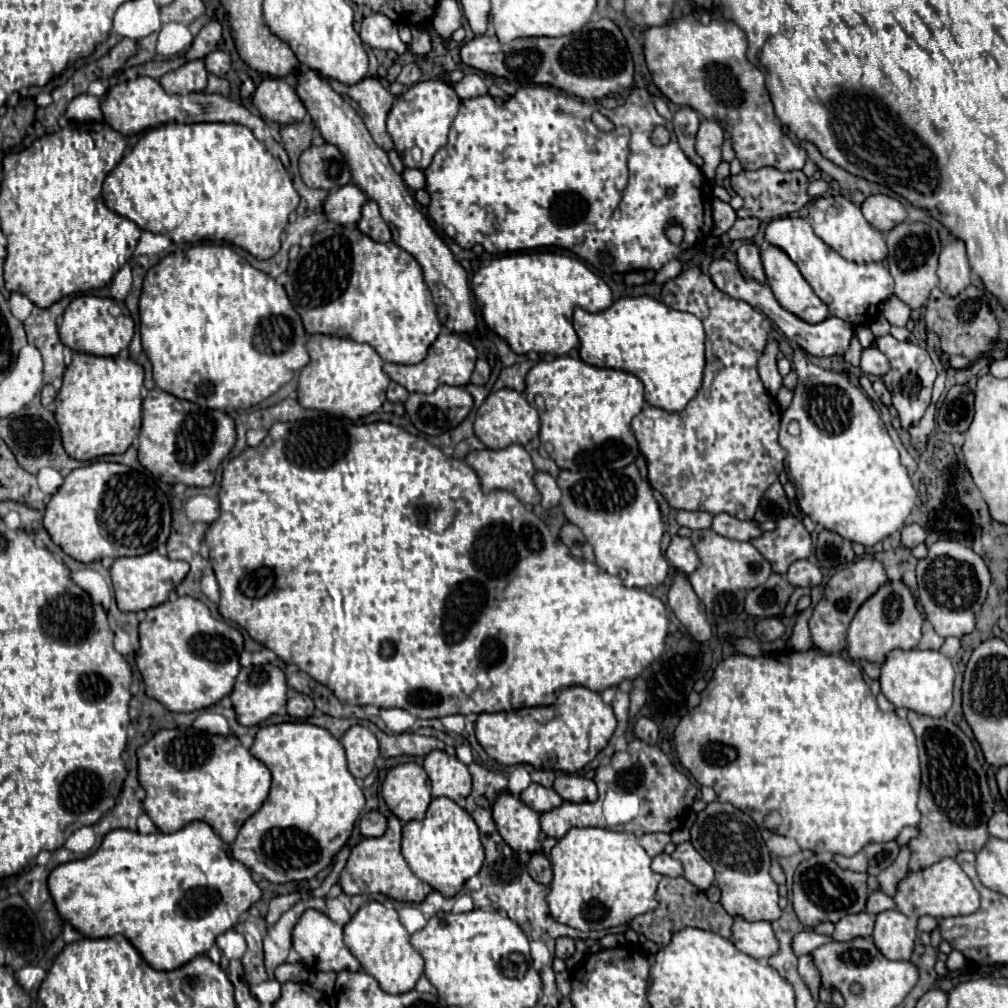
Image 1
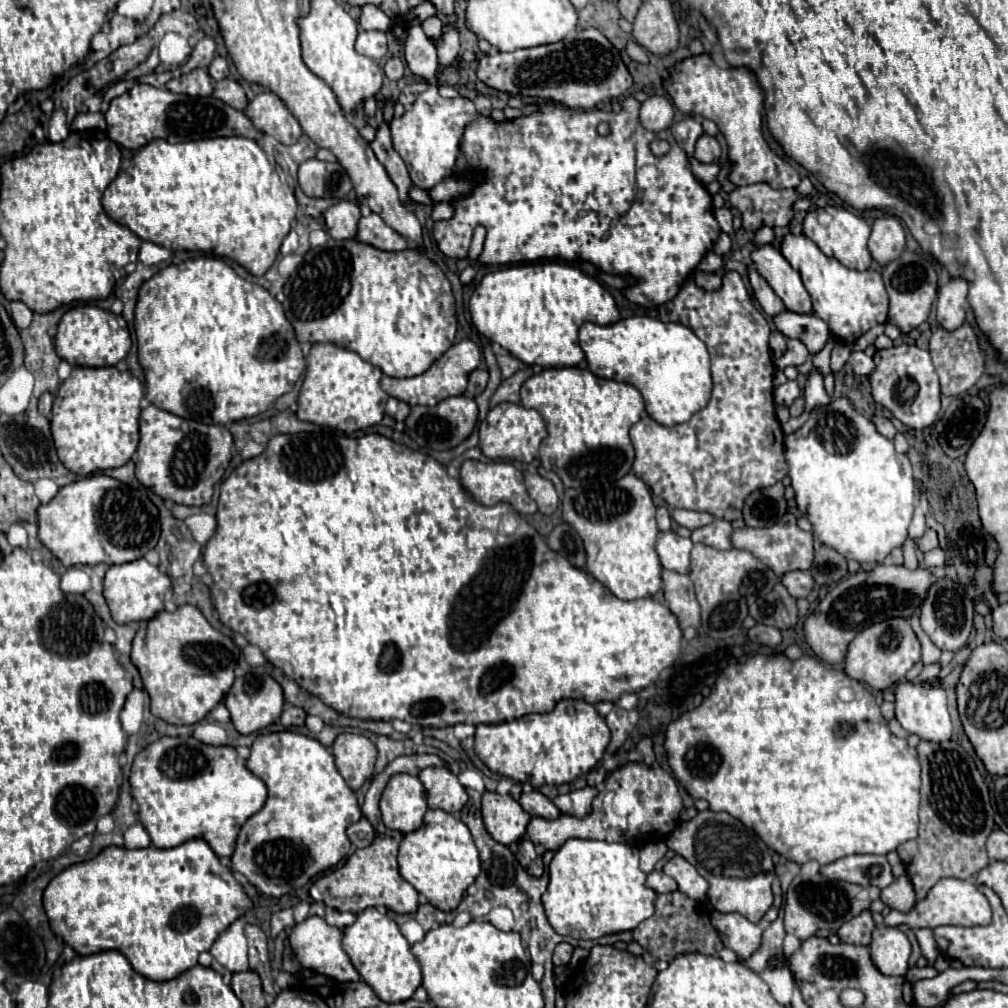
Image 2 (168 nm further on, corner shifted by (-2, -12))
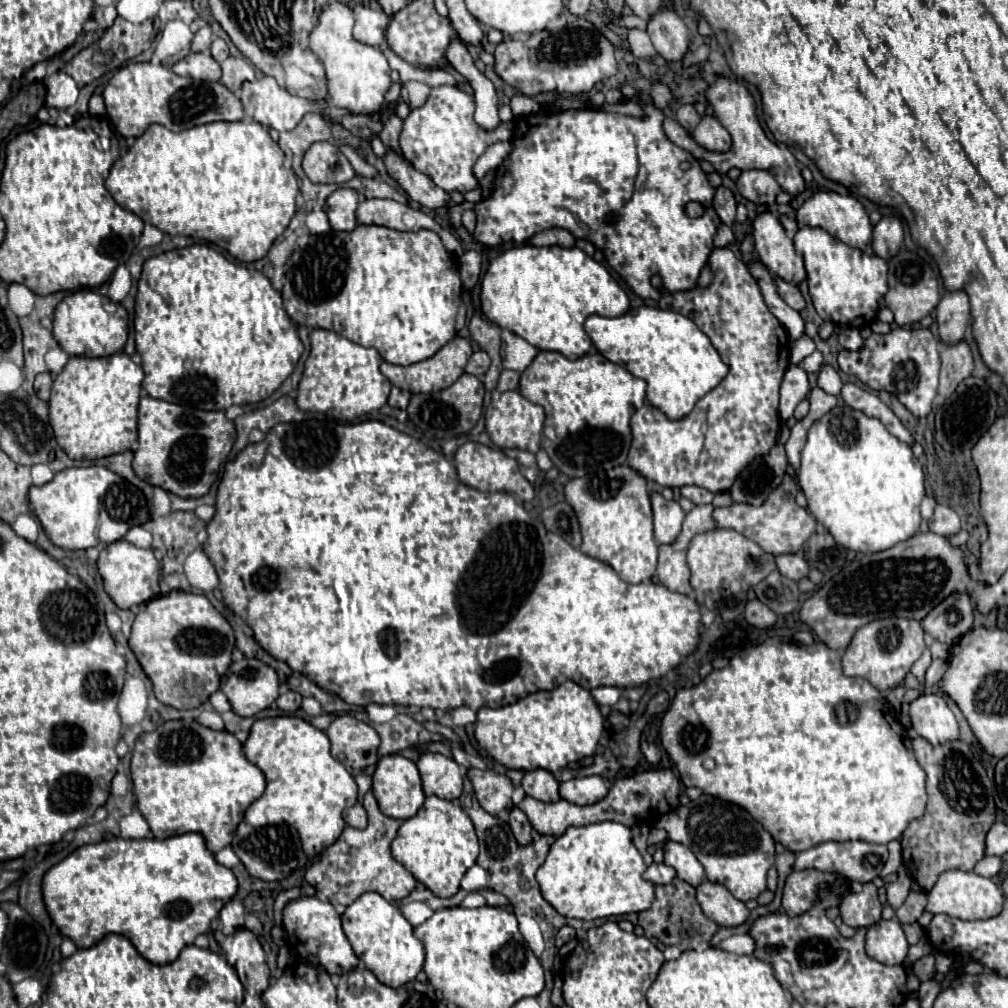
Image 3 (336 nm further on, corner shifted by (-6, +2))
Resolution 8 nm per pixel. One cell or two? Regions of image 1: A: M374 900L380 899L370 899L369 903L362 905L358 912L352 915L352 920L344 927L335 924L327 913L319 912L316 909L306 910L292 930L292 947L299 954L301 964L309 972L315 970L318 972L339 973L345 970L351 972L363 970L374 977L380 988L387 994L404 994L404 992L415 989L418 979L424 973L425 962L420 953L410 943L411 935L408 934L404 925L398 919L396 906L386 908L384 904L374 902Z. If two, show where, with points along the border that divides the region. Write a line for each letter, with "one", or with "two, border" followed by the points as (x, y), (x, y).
A: two, border (343, 927), (343, 942), (357, 959), (362, 969)

